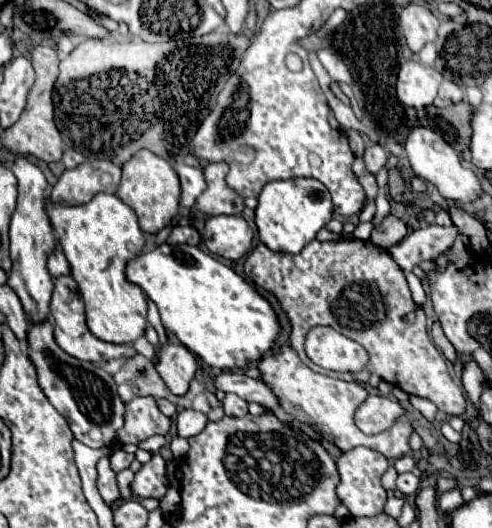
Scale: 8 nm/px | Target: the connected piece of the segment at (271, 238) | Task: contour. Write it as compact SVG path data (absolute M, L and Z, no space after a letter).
M313 178L269 182L265 184L257 200L259 206L255 210L255 224L259 230L259 238L273 252L285 254L301 252L301 248L309 244L333 216L329 190L319 180Z

